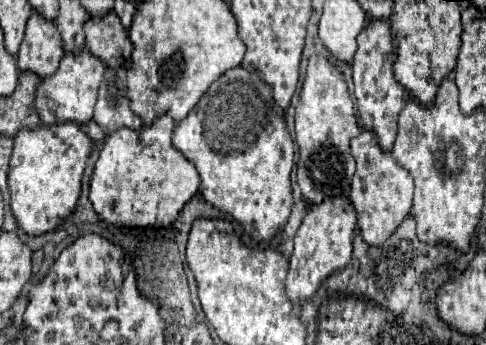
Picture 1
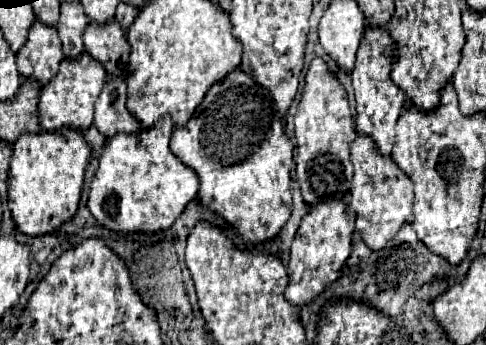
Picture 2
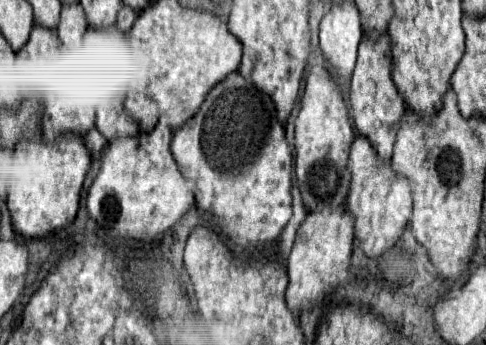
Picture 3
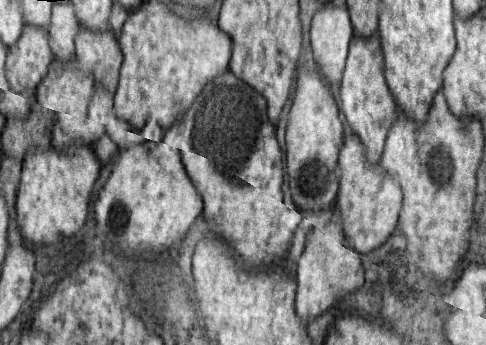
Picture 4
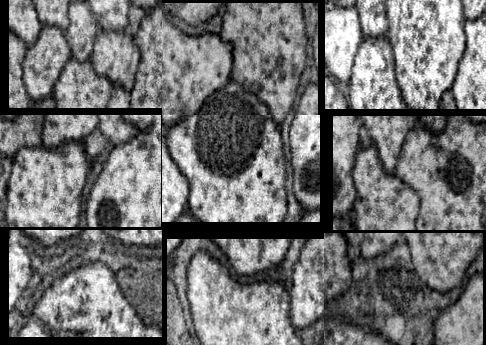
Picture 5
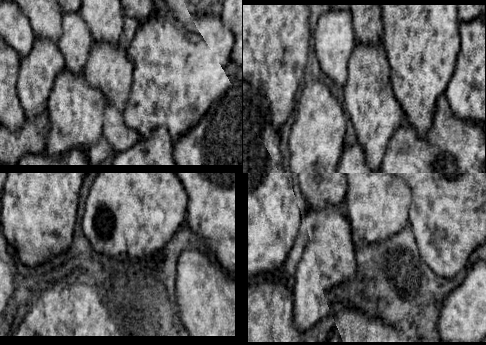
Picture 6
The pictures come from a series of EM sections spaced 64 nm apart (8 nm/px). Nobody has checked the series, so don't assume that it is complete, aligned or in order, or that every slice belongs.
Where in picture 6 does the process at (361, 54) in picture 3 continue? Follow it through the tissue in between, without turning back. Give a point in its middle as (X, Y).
(375, 113)

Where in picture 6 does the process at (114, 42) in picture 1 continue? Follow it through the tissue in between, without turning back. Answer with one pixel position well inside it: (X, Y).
(109, 70)

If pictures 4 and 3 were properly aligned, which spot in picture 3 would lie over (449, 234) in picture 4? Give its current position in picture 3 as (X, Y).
(458, 238)

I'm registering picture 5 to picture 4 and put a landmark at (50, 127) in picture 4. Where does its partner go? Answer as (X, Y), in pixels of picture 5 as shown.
(40, 120)

